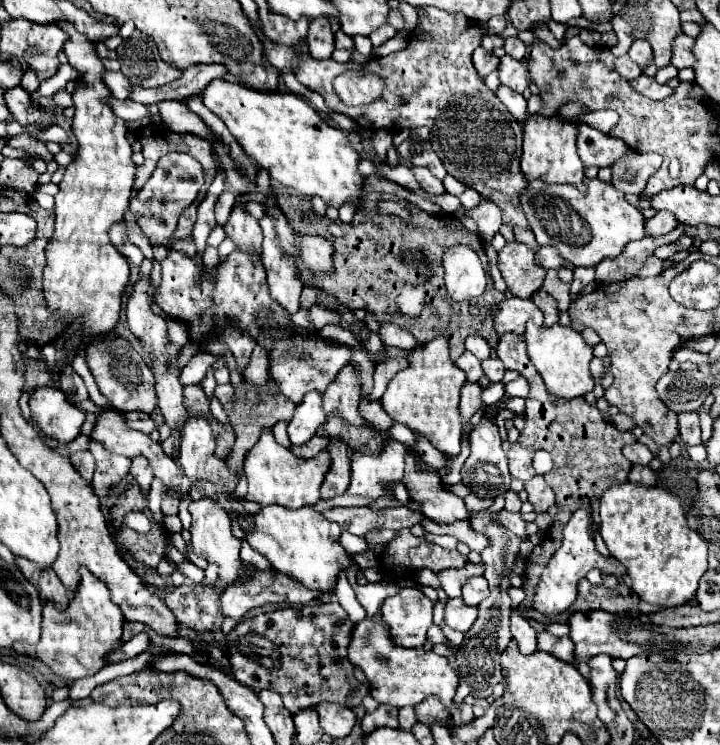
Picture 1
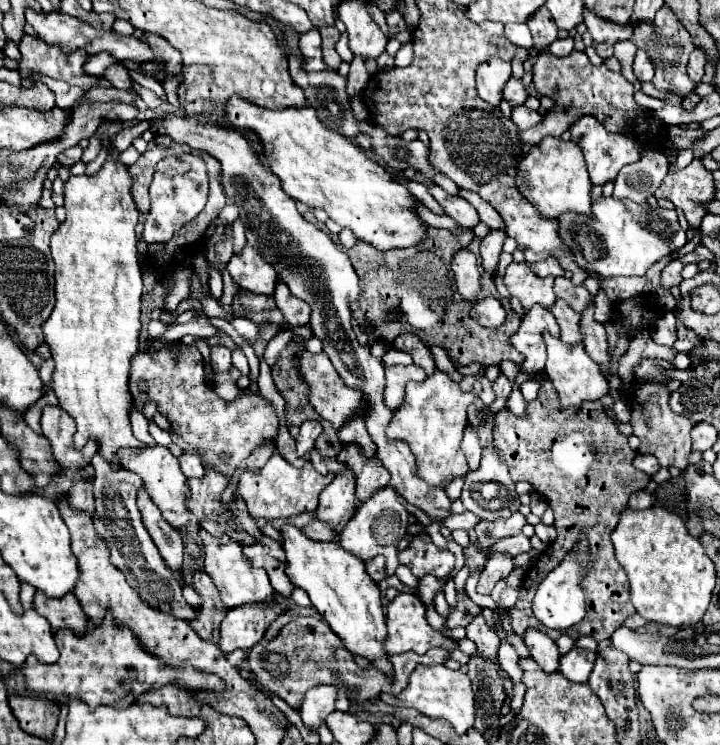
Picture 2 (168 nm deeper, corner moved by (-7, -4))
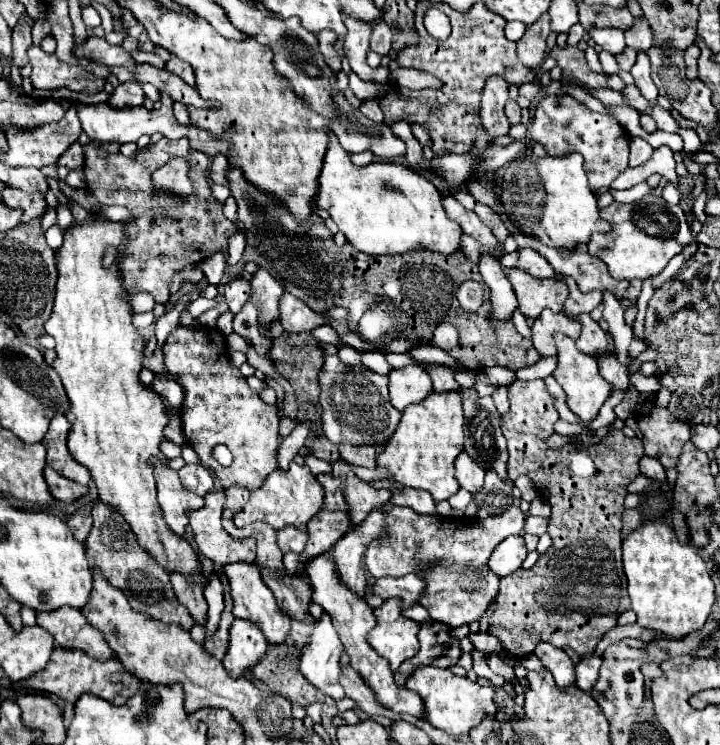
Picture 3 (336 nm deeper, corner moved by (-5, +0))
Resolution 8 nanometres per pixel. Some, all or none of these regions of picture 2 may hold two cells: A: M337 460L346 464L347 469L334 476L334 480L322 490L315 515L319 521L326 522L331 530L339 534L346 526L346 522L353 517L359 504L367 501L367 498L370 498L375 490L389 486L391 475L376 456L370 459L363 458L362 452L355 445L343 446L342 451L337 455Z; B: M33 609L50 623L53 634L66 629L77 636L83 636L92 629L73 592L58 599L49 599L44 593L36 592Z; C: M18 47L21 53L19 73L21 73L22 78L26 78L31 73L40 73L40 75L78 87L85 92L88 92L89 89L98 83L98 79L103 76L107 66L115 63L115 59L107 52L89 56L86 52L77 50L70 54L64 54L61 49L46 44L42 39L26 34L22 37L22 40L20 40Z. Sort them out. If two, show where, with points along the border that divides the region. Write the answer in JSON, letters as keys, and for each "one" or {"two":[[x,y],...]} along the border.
{"A":{"two":[[347,468],[353,473],[355,483],[354,494],[359,503]]},"B":"one","C":{"two":[[89,56],[82,65],[83,69],[90,74],[100,76]]}}

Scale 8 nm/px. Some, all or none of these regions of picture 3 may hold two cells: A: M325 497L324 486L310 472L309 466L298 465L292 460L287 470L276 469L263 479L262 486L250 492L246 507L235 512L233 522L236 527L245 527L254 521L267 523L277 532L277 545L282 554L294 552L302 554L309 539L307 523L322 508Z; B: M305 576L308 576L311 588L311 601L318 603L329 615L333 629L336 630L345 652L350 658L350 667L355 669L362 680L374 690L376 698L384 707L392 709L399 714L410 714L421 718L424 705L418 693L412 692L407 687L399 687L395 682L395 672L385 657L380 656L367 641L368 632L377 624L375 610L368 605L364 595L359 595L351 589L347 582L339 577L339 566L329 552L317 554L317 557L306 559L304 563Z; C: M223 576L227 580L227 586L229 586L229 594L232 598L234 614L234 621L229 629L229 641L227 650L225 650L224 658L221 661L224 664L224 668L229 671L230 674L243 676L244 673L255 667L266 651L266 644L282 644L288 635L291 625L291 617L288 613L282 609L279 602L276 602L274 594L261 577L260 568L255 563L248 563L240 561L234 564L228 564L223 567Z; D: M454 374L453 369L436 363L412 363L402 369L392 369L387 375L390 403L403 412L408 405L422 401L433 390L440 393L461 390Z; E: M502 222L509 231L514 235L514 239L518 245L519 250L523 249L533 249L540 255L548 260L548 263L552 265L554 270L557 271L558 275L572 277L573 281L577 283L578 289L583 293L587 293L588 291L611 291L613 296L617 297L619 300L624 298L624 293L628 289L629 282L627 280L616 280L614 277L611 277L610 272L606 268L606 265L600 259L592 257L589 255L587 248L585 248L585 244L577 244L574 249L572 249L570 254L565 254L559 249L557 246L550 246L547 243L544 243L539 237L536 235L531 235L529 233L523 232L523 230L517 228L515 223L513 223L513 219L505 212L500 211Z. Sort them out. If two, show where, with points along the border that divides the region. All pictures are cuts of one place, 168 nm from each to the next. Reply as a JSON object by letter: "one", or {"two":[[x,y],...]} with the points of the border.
{"A":{"two":[[306,530],[297,528],[293,524],[288,524],[276,531]]},"B":"one","C":{"two":[[235,618],[249,620],[256,625],[262,631],[267,642]]},"D":{"two":[[423,365],[428,377],[433,389]]},"E":"one"}

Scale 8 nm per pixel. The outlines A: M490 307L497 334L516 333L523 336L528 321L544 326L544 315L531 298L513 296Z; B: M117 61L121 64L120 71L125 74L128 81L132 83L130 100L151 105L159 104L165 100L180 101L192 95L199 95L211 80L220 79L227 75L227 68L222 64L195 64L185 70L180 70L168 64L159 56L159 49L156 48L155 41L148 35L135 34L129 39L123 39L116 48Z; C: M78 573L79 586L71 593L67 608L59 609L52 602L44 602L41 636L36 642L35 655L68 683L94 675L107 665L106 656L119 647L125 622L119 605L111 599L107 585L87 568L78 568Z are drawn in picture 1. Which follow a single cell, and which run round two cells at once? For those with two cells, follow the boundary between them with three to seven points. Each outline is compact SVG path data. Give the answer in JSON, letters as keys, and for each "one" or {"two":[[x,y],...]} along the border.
{"A":"one","B":{"two":[[183,70],[177,78],[160,86],[132,86]]},"C":"one"}

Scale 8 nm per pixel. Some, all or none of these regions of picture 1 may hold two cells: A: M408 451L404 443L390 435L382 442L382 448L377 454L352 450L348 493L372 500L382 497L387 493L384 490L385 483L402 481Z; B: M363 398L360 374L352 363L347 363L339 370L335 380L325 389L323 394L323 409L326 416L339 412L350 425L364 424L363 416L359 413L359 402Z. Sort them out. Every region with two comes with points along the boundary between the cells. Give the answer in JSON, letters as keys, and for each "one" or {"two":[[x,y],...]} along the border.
{"A":"one","B":"one"}

